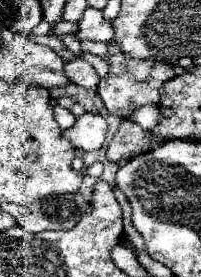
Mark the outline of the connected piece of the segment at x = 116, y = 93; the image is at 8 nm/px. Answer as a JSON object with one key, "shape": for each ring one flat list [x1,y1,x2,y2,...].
{"shape":[[108,43,108,53,110,53,110,59,108,59,108,65,110,65,110,73,106,79,102,79,98,83,98,95,102,97,108,113,116,115,116,117,128,117,136,107,144,107,144,105,158,105,160,103,160,87,172,79,172,67,170,65,162,65,162,63,156,63,152,59,132,59,128,55,124,55,120,51,118,45]]}

